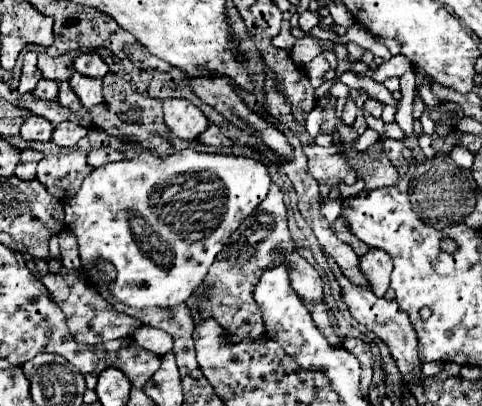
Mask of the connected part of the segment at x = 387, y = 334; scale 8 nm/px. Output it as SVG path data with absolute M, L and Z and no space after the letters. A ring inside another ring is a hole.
M327 260L327 262L329 262L329 266L331 266L331 270L333 270L333 274L335 274L337 282L339 282L339 286L341 286L343 302L347 304L351 316L353 316L359 324L367 326L377 338L381 338L381 340L387 344L391 356L395 358L395 362L397 362L397 366L399 366L399 372L403 374L403 380L407 380L409 386L421 386L421 360L419 360L419 356L417 356L417 334L415 334L415 330L413 330L413 324L409 322L409 316L405 316L405 312L401 312L401 308L397 306L395 300L389 302L389 300L385 300L385 298L377 298L377 296L371 292L369 286L351 284L351 282L341 274L341 270L339 270L339 266L337 266L335 262L331 262L331 260Z

